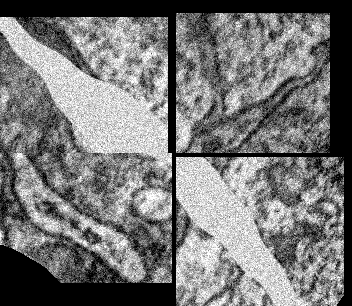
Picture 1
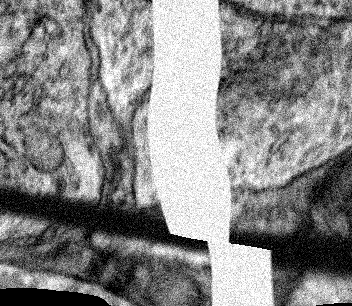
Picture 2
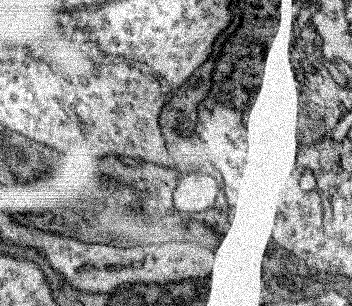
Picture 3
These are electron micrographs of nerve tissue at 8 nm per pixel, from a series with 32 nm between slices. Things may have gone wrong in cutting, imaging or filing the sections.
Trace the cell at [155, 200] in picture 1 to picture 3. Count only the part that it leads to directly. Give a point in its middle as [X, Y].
[196, 195]

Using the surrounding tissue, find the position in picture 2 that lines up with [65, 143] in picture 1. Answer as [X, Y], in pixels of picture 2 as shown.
[289, 195]

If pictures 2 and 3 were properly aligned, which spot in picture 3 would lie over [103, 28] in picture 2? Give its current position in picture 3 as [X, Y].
[217, 13]

